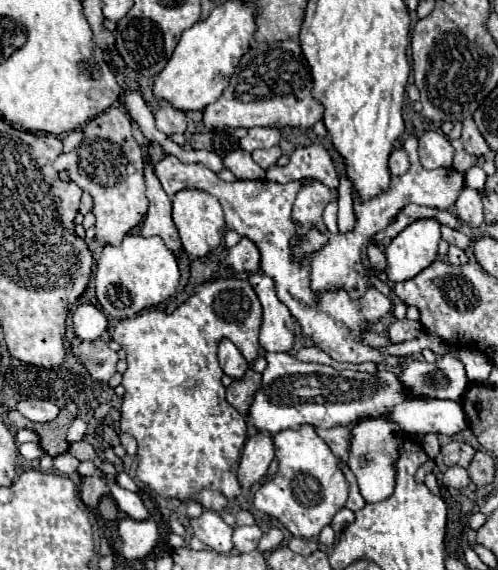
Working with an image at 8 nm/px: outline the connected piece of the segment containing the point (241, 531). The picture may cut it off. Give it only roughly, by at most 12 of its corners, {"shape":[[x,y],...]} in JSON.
{"shape":[[236,526],[232,542],[238,552],[256,550],[262,530]]}

